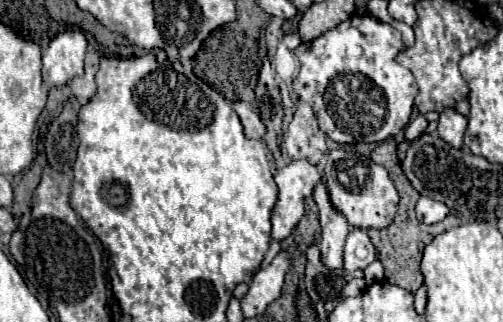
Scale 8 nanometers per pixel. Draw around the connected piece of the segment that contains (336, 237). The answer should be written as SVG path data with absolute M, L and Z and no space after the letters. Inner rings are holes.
M320 179L314 187L314 201L320 211L320 225L322 225L322 261L336 273L342 273L342 251L344 251L344 237L348 235L348 221L346 217L332 205L328 187Z

